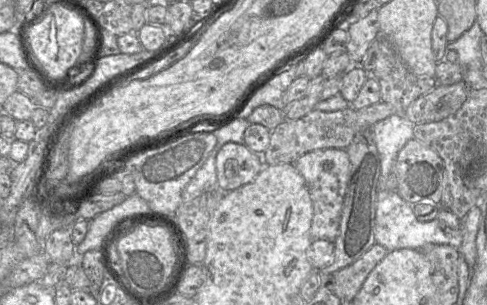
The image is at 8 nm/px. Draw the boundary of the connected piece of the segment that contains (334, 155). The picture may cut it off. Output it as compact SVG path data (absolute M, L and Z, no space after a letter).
M346 149L313 150L298 158L294 165L303 176L313 202L311 239L334 242L339 233L344 196L349 182L350 160Z

